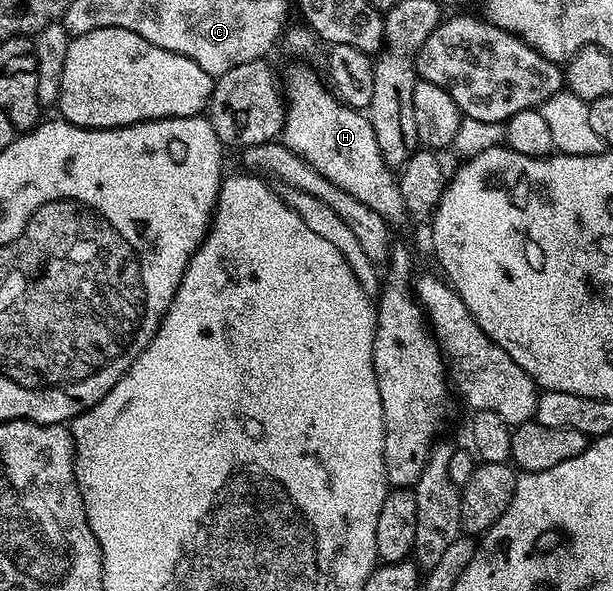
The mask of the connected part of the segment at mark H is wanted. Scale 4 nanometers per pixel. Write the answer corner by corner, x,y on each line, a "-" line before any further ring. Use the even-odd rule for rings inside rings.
300,68
289,76
286,86
284,84
284,100
286,107
280,135
284,146
312,164
322,176
332,181
338,188
342,188
349,195
356,196
362,204
367,204
368,208
384,216
391,227
398,228
405,221
409,221
410,217
404,208
404,200
395,175
380,156
375,133
365,113
344,105
308,68

